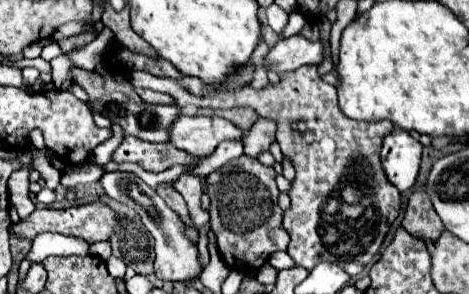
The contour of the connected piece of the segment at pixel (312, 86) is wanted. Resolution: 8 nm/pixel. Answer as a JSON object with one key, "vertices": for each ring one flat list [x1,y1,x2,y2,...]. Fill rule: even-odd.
{"vertices":[[305,65,299,67,299,71,283,75,277,87,269,85,263,91,245,87,237,93,221,93,211,97,193,97,176,80,171,79,170,85,169,78,156,77,146,71,132,71,131,83,135,88,170,94,177,99,179,107,187,103,213,109,253,107,259,117,277,123,277,143,281,145,283,155,289,155,297,171,289,189,291,207,283,213,283,227,291,235,287,253,307,271,311,271,319,261,329,261,339,265,351,277,357,277,379,251,391,223,399,217,401,193,387,179,387,175,383,175,379,155,381,141,393,129,393,123,385,119,379,123,359,123,347,119,347,115,339,111,335,87,321,81,317,65],[349,183,365,183,365,193,359,203,345,203,341,199,341,193],[331,195,335,195,341,203,337,213,325,209]]}

